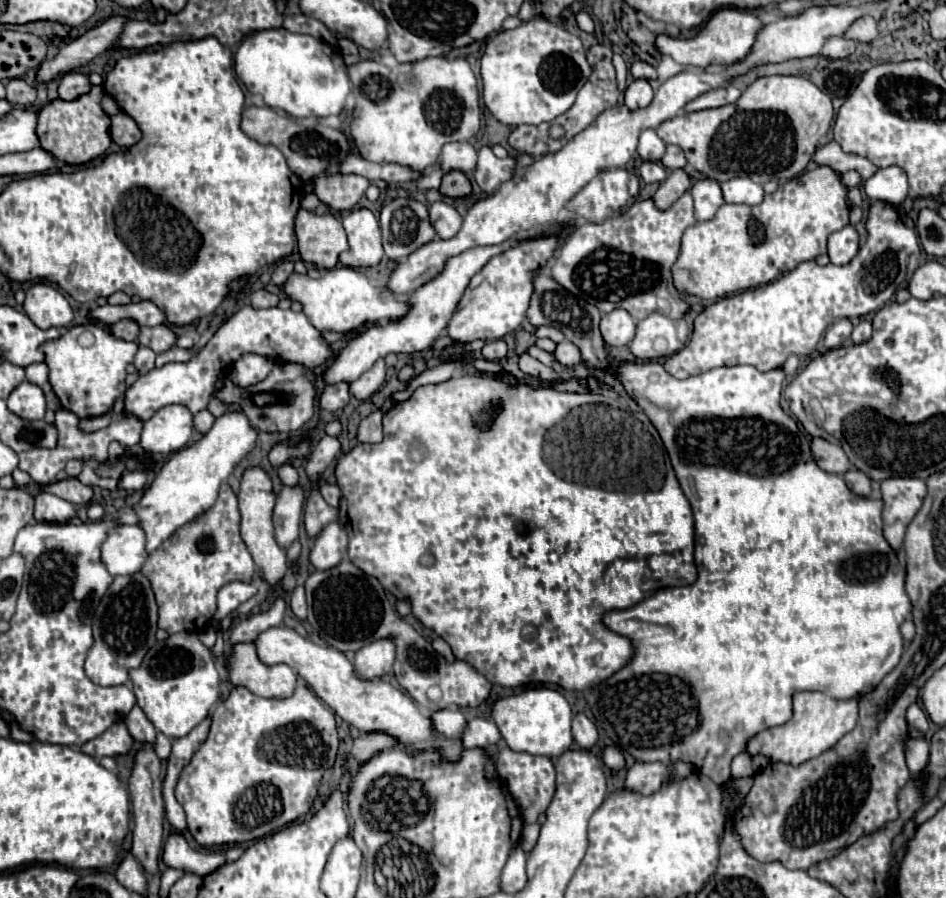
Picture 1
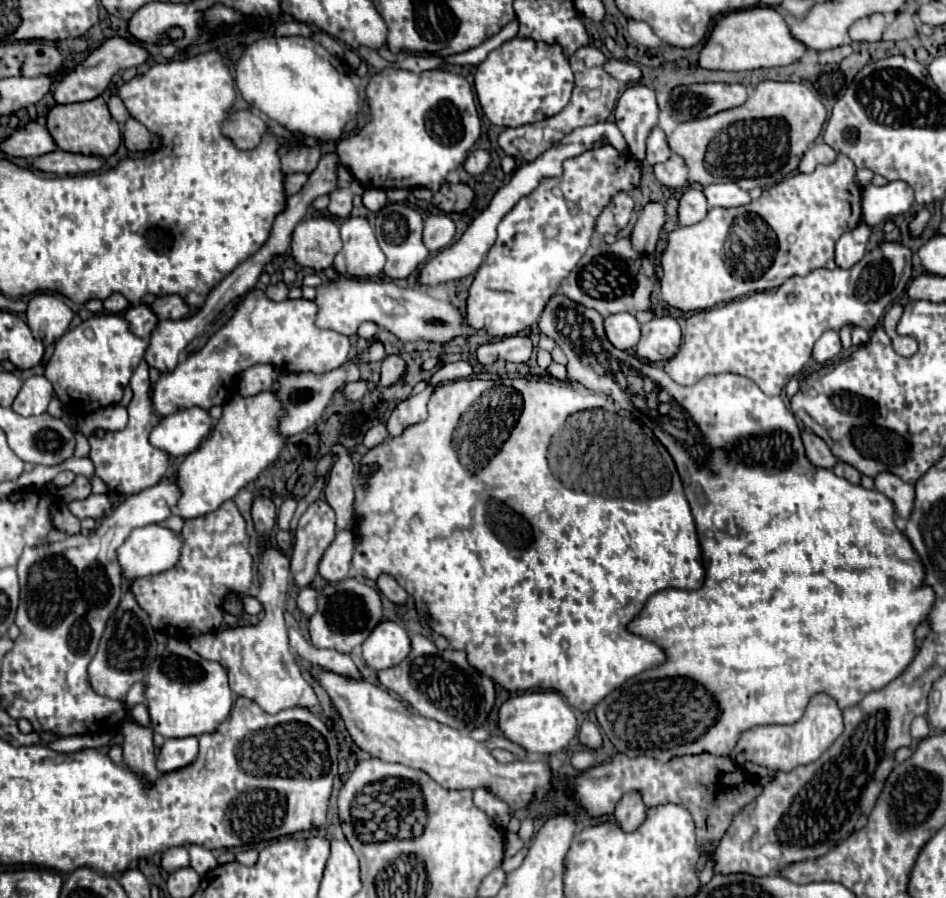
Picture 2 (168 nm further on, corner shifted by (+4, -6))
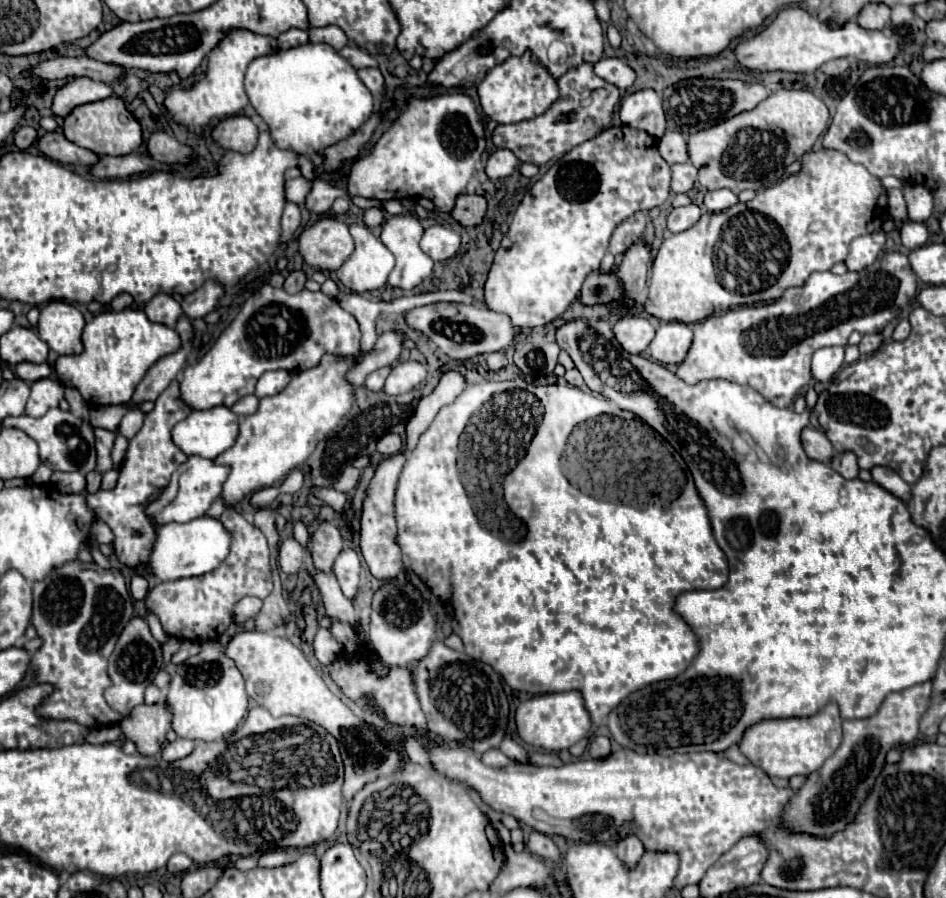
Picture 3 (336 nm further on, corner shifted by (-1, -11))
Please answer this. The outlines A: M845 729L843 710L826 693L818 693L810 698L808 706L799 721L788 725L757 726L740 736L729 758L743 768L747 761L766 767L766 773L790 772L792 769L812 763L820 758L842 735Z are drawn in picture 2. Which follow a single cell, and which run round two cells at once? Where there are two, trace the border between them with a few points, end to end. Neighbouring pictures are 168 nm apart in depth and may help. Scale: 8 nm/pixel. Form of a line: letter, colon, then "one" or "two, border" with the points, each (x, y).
A: one

